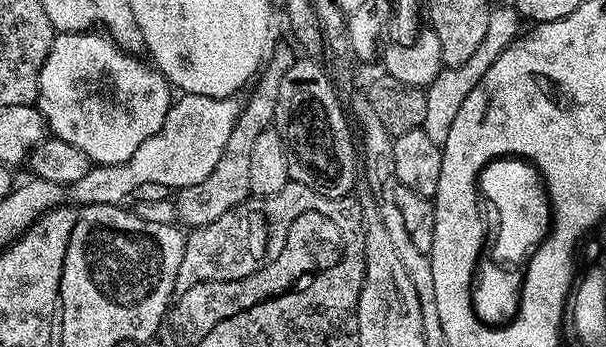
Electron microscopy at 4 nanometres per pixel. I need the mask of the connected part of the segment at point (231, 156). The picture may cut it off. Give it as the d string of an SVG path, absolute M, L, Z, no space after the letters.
M280 46L276 51L274 50L271 51L259 78L251 87L253 90L248 102L246 98L241 105L240 115L234 124L234 132L230 132L230 140L226 144L226 152L222 152L222 160L218 160L214 172L210 172L210 176L206 176L206 180L202 180L202 184L186 188L175 195L176 217L181 223L184 221L188 228L214 224L214 220L218 220L218 216L230 212L230 208L234 208L240 202L247 202L252 194L250 152L258 141L258 136L262 136L262 132L273 125L278 104L278 88L282 84L282 76L286 76L286 72L294 61L294 53L292 54L290 47Z

